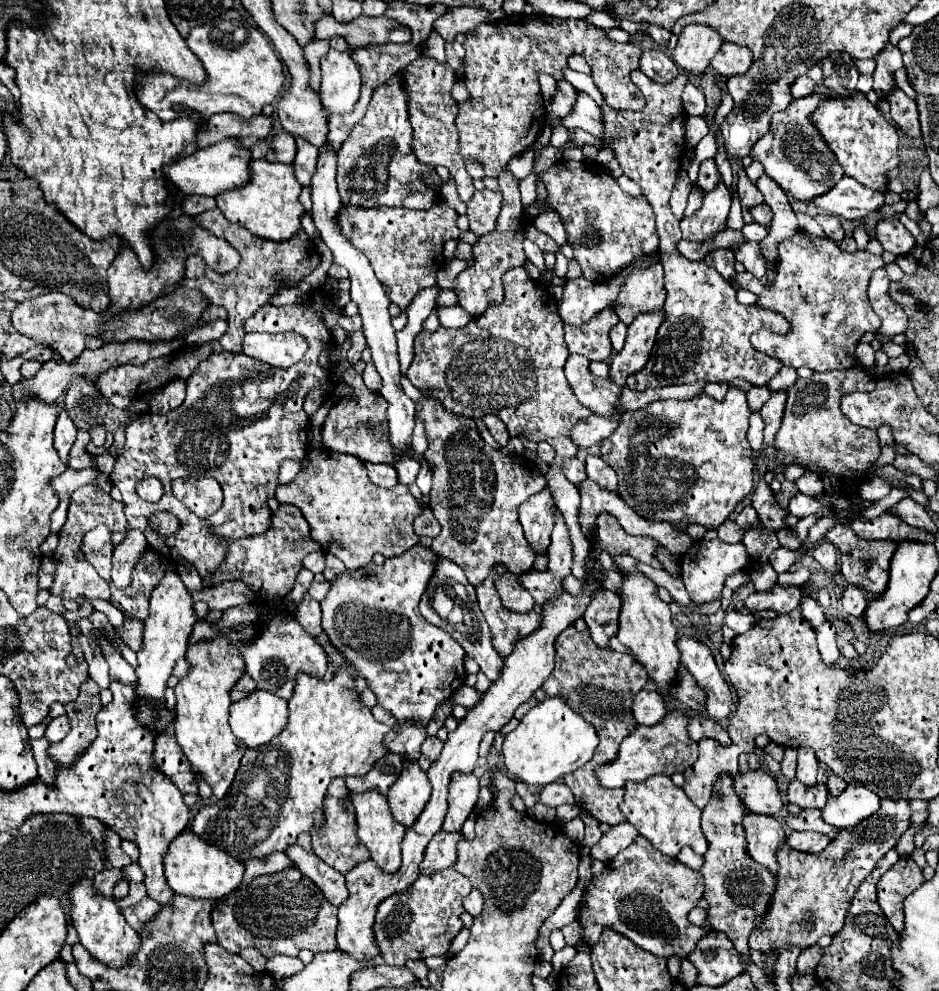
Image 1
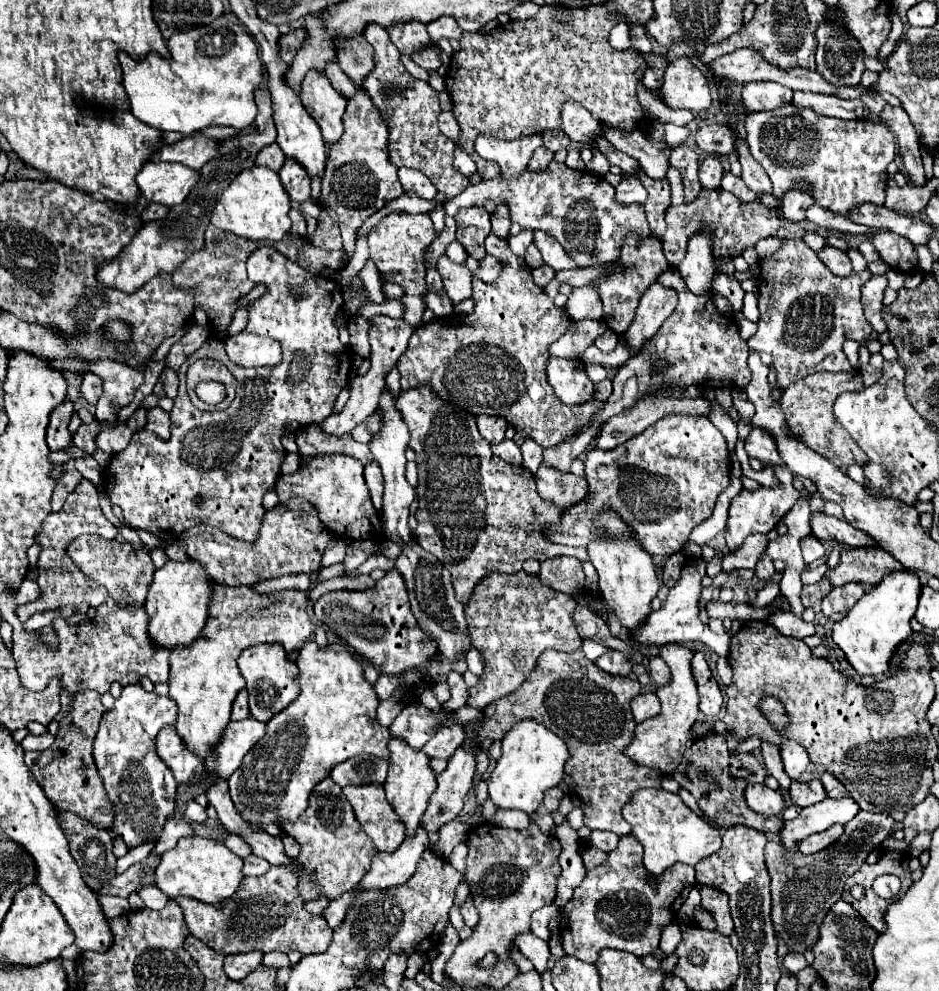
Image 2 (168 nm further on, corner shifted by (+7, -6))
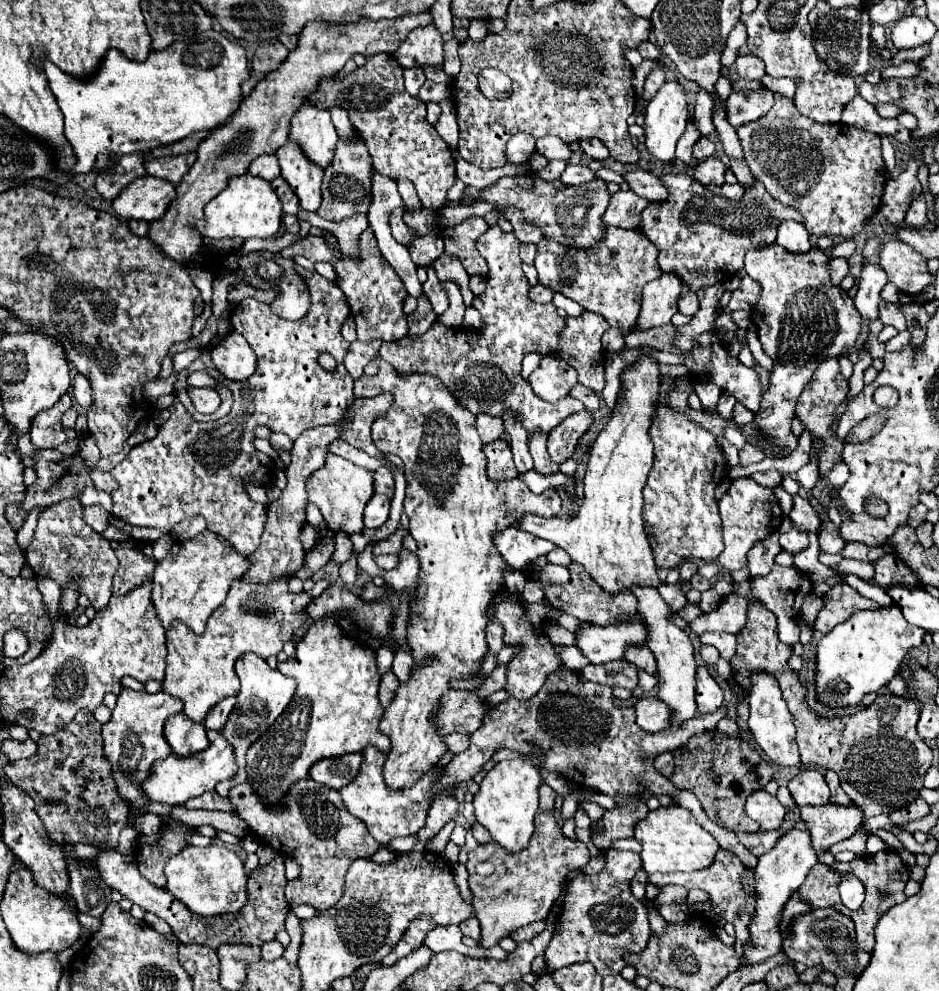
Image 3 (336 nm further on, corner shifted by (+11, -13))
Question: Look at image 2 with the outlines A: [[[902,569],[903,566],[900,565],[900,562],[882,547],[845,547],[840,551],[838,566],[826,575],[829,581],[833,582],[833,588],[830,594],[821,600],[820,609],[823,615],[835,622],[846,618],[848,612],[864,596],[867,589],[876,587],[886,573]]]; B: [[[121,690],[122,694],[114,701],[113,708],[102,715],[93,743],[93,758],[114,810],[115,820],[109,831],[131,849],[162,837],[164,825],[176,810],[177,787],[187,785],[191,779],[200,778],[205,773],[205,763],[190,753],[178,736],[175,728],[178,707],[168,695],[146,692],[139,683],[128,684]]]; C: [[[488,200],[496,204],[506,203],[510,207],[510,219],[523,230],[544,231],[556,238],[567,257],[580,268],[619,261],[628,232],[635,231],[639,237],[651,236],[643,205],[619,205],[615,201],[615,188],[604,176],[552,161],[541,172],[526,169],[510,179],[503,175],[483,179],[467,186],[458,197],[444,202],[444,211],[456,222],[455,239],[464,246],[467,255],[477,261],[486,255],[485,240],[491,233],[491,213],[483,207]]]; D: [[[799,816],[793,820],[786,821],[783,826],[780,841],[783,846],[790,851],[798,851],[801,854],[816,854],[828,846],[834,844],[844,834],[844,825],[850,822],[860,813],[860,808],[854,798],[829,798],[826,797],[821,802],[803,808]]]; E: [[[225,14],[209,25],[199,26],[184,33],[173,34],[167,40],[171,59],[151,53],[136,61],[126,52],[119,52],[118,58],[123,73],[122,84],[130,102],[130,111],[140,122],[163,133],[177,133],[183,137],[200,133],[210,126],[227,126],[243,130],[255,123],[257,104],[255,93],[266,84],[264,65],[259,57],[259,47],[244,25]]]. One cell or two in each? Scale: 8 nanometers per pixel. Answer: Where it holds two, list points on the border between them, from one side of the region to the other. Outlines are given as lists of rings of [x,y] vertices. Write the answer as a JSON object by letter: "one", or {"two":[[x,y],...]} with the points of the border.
{"A":{"two":[[833,587],[849,581],[857,581],[867,588]]},"B":{"two":[[174,725],[166,725],[156,735],[154,748],[178,785]]},"C":{"two":[[482,206],[469,205],[462,207],[454,216]]},"D":{"two":[[843,825],[830,825],[826,829],[807,835],[796,844],[797,850]]},"E":"one"}

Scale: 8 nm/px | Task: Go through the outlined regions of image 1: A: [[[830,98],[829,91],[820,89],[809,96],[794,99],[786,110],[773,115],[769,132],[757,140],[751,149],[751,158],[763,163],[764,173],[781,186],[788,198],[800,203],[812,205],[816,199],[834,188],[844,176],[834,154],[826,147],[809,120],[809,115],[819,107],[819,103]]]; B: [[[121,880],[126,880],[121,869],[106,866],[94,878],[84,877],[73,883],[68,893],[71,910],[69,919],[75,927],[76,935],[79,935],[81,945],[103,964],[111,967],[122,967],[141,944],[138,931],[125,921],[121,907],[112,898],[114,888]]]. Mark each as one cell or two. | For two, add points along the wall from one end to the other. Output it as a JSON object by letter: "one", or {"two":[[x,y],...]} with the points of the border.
{"A":"one","B":{"two":[[93,878],[93,886],[100,893],[111,897]]}}

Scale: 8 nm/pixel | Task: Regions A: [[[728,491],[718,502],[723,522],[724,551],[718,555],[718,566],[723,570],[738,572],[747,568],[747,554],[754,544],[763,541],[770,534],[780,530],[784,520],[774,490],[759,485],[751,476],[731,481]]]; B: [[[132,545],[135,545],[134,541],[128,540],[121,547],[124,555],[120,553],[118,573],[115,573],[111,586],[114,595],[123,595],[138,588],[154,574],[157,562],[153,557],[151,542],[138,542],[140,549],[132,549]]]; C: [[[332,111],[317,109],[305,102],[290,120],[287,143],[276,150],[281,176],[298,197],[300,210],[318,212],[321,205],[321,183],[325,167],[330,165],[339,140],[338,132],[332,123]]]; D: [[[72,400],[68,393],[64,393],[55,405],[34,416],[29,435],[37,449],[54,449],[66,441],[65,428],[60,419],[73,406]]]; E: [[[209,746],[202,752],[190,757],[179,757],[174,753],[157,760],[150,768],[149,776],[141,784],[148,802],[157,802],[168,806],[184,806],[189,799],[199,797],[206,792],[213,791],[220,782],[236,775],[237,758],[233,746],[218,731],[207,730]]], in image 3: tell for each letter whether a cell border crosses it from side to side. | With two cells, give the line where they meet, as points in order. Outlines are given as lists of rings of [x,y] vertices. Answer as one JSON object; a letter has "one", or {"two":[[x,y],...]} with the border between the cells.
{"A":"one","B":"one","C":{"two":[[289,140],[308,159],[324,168]]},"D":"one","E":"one"}

